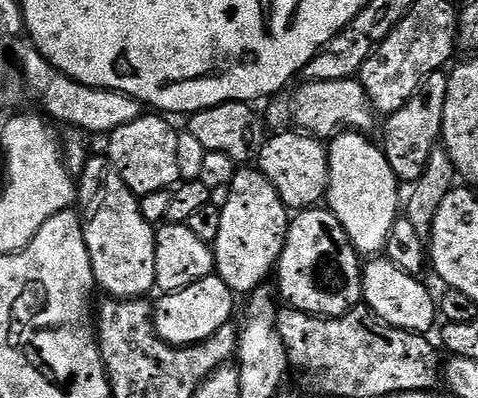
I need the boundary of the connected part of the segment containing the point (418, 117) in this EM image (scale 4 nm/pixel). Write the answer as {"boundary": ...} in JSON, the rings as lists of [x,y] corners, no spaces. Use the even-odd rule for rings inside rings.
{"boundary":[[[443,70],[433,72],[421,80],[417,92],[405,100],[402,108],[397,112],[386,115],[383,126],[383,142],[381,149],[389,160],[389,168],[399,178],[400,183],[410,184],[418,180],[429,156],[437,149],[443,137],[443,113],[445,112],[445,91],[448,90],[447,74]]]}

